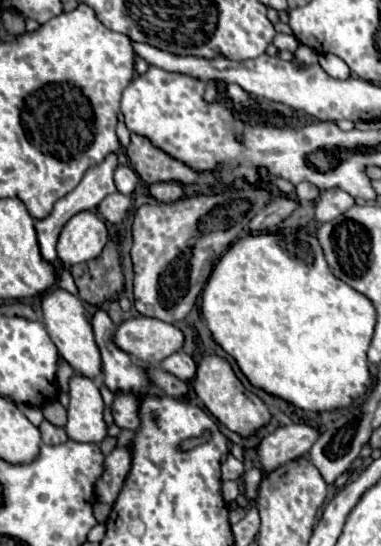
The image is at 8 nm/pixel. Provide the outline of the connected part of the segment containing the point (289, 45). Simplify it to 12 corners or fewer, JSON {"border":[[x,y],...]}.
{"border":[[278,34],[272,44],[278,50],[298,48],[298,40],[290,34]]}

